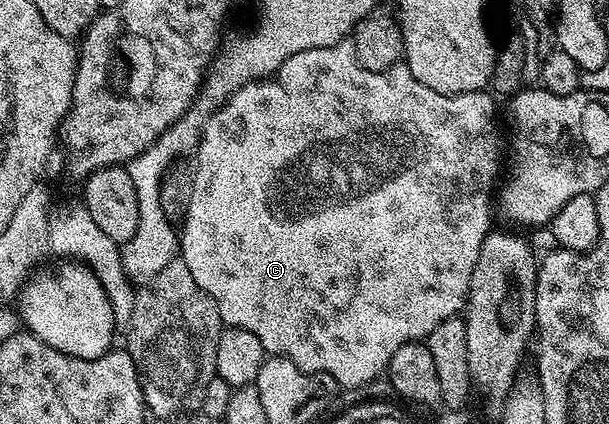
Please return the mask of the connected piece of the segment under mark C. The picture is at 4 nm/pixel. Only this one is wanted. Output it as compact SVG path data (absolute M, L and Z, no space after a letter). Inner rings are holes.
M350 37L344 38L336 45L324 49L304 49L304 53L296 53L292 57L288 57L288 61L284 61L284 65L280 65L278 72L270 76L270 78L259 79L256 83L244 85L235 95L231 95L202 126L202 138L199 139L196 148L196 163L204 163L206 173L210 173L206 177L212 179L212 187L216 185L218 191L220 191L220 179L222 179L224 201L248 203L250 205L250 209L248 209L250 211L250 235L248 235L250 241L248 241L248 251L246 251L248 273L250 273L246 279L250 279L250 281L248 283L202 283L200 285L200 289L216 305L223 324L226 327L248 329L248 333L253 333L260 340L260 345L264 345L267 356L291 359L300 370L308 373L324 373L337 381L339 388L346 389L346 387L362 387L365 383L372 382L381 371L383 374L389 368L392 353L396 353L396 349L400 349L400 345L425 340L426 336L432 333L432 329L436 329L436 325L440 325L440 321L455 318L466 306L466 294L468 293L469 281L472 278L472 271L476 266L477 258L480 257L480 249L484 245L484 239L492 230L490 207L492 211L492 192L495 190L494 178L498 175L498 127L494 124L494 102L496 102L495 96L486 89L473 91L472 93L460 93L459 95L436 93L436 89L428 89L428 85L420 85L420 81L416 81L416 77L412 77L412 73L406 68L405 62L389 67L386 71L364 69L358 64L354 41ZM286 191L290 194L290 215L277 215L270 208L270 203L284 198Z

